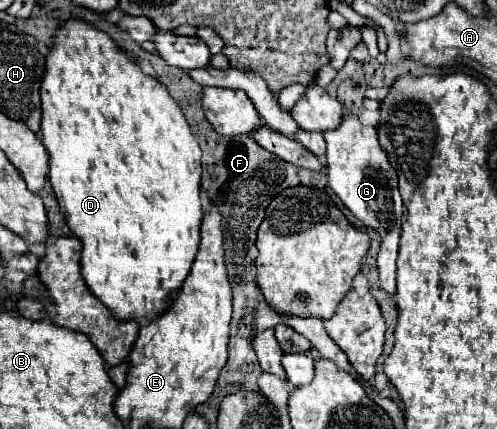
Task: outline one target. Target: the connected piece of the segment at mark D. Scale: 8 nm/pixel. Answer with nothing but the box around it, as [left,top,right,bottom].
[41,18,203,326]

